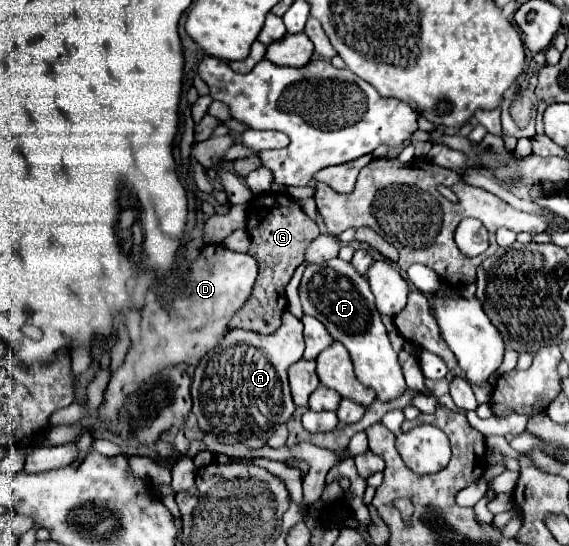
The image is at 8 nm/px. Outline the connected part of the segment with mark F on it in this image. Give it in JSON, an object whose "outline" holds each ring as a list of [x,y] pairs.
{"outline":[[[333,258],[327,264],[307,266],[299,284],[299,296],[303,312],[321,320],[333,340],[341,342],[349,350],[357,378],[373,388],[381,402],[395,400],[407,390],[397,352],[387,338],[387,330],[375,308],[369,282],[359,272],[355,272],[351,264]]]}

